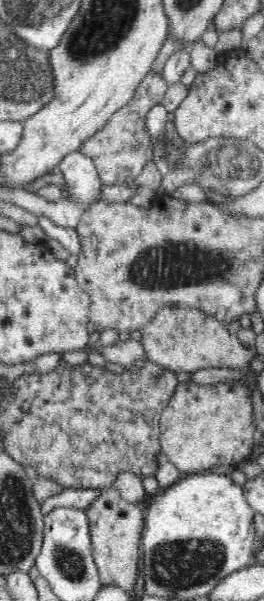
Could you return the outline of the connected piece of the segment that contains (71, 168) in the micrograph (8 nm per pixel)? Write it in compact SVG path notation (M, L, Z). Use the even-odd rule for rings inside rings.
M78 149L65 155L59 167L65 179L65 190L74 202L83 207L98 202L102 181L90 156Z

